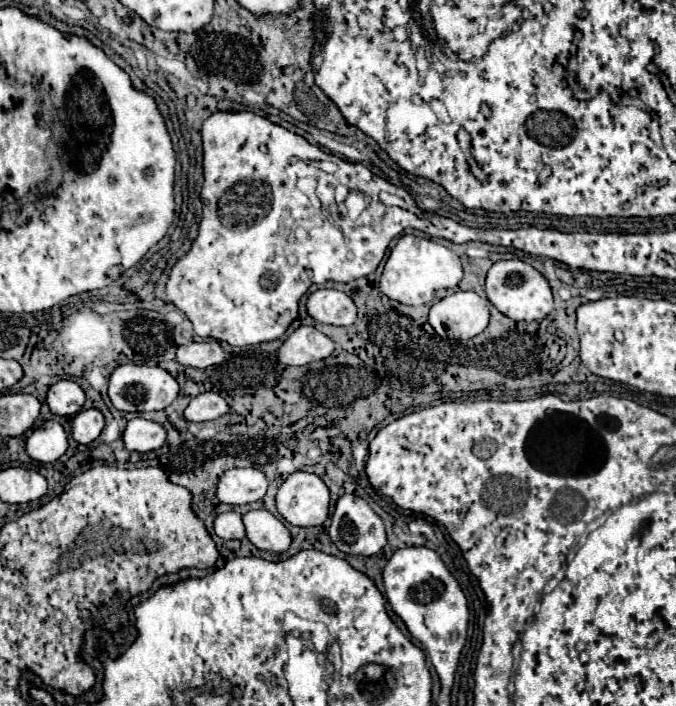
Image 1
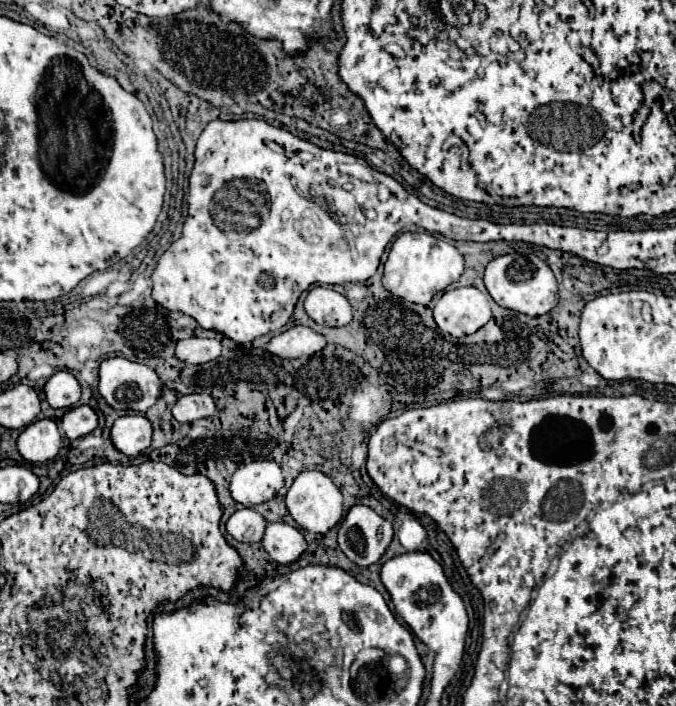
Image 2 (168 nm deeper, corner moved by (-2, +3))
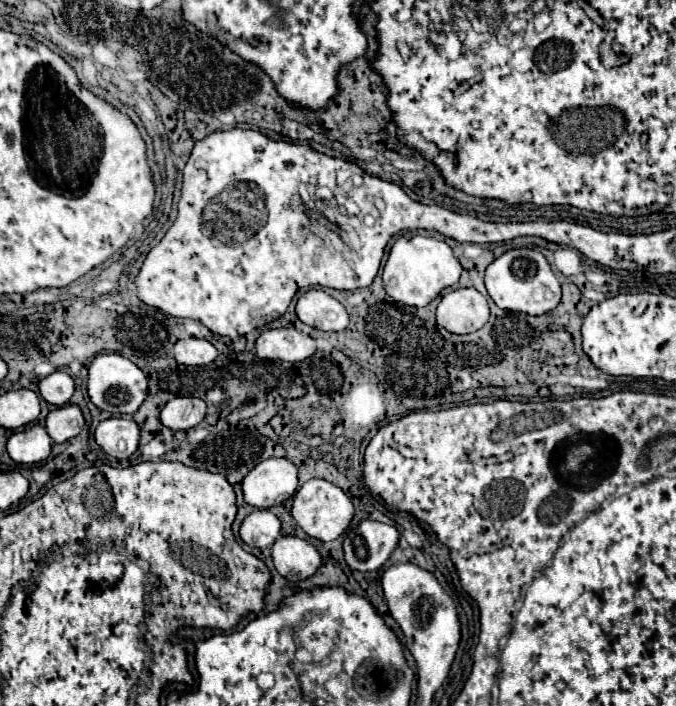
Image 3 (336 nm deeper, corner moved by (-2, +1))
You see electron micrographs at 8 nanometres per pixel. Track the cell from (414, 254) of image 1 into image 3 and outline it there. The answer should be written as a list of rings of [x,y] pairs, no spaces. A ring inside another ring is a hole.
[[[399,236],[389,250],[387,264],[383,268],[383,284],[387,294],[405,306],[427,306],[447,286],[457,284],[463,268],[449,244],[431,236]]]

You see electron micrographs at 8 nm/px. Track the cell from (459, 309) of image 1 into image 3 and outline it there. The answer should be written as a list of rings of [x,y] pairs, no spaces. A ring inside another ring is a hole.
[[[459,288],[441,296],[437,324],[453,334],[471,334],[489,320],[489,304],[475,288]]]

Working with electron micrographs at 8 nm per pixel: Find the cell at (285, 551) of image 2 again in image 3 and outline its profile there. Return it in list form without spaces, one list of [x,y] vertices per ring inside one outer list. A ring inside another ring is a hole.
[[[279,536],[271,546],[271,556],[277,572],[287,580],[305,580],[321,564],[321,556],[313,544],[297,536]]]

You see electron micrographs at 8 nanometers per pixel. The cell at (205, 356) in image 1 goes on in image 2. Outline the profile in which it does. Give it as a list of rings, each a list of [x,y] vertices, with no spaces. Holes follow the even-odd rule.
[[[191,336],[187,340],[179,340],[175,346],[175,354],[179,360],[187,364],[205,364],[215,360],[221,354],[221,342],[211,338]]]

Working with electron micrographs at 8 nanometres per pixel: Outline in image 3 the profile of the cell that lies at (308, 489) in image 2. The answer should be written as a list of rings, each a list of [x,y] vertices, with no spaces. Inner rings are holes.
[[[311,478],[293,494],[291,514],[293,514],[295,522],[311,538],[317,538],[317,540],[323,540],[323,542],[331,542],[331,540],[339,538],[347,530],[347,526],[351,524],[353,504],[345,496],[345,492],[341,488],[337,488],[335,484],[331,484],[331,482],[323,480],[323,478]]]

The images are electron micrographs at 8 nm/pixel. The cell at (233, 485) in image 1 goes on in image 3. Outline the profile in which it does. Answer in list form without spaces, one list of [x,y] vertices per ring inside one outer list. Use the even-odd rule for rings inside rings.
[[[287,458],[263,460],[243,478],[241,490],[253,508],[279,506],[297,490],[297,468]]]

